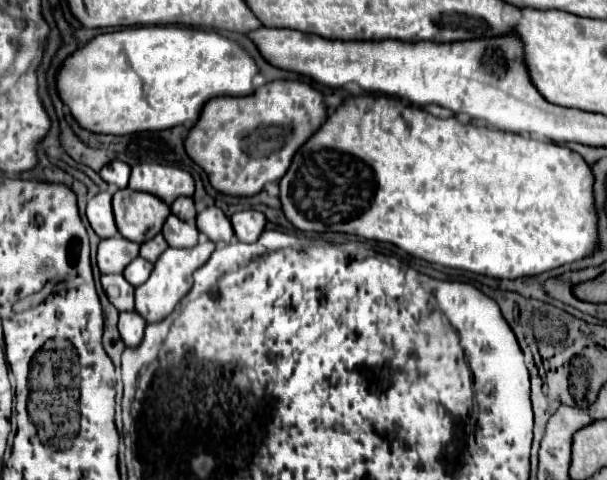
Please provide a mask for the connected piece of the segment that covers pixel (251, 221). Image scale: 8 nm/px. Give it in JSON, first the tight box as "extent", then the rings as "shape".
{"extent":[231,209,265,243],"shape":[[[247,209],[247,211],[239,211],[231,217],[231,223],[233,223],[233,231],[235,231],[235,237],[243,243],[255,243],[259,239],[259,235],[263,233],[265,229],[265,215],[261,211],[255,211],[255,209]]]}

